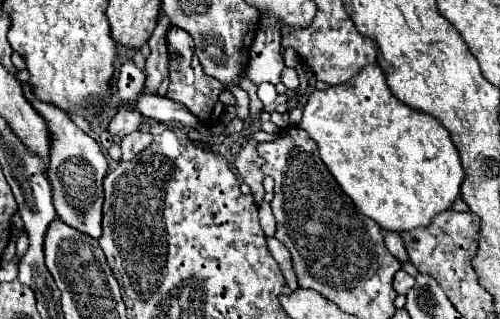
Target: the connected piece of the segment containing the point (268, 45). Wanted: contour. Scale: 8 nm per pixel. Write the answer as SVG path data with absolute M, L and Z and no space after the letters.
M259 26L249 56L245 73L253 84L277 84L281 70L285 68L281 56L281 30L277 26Z

